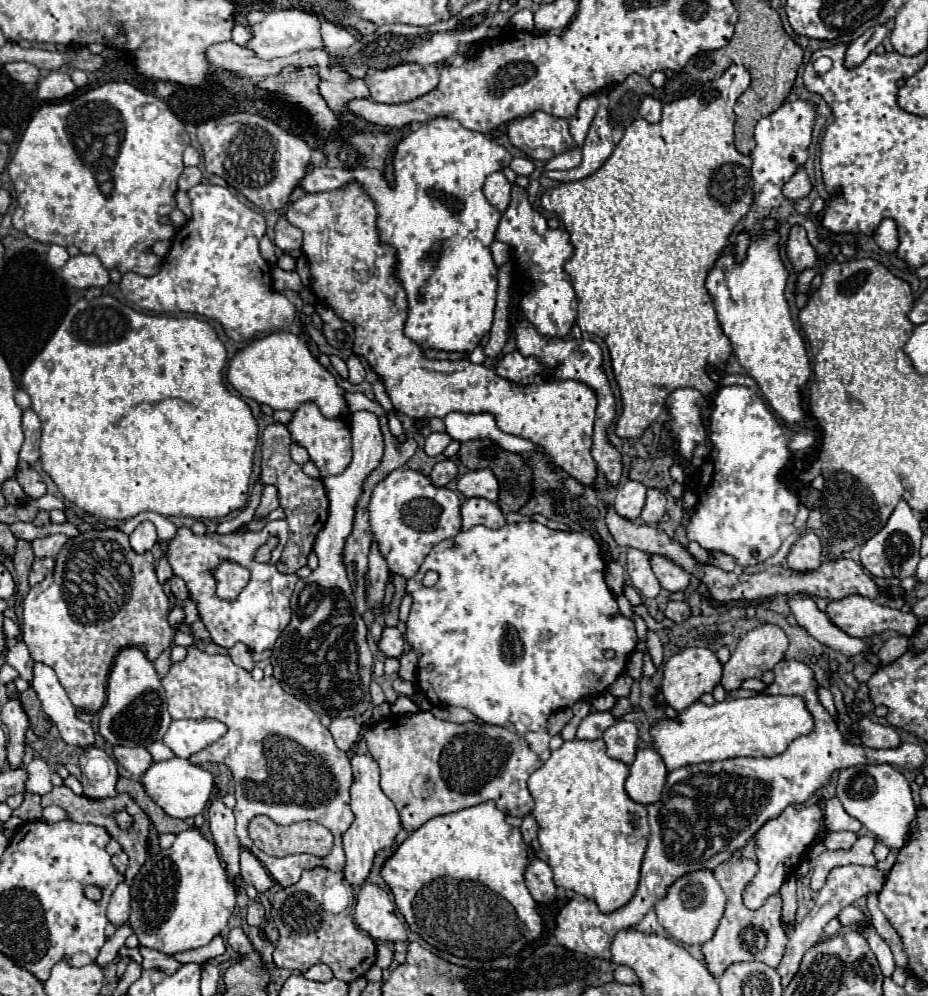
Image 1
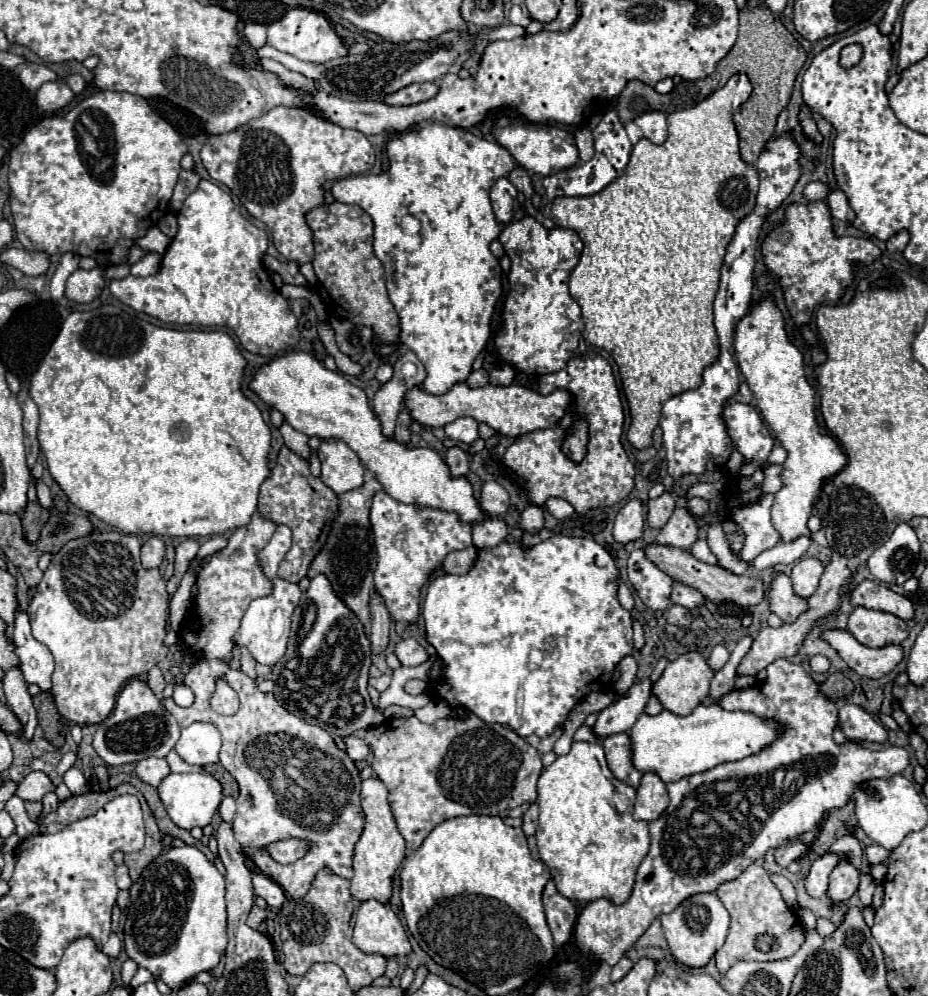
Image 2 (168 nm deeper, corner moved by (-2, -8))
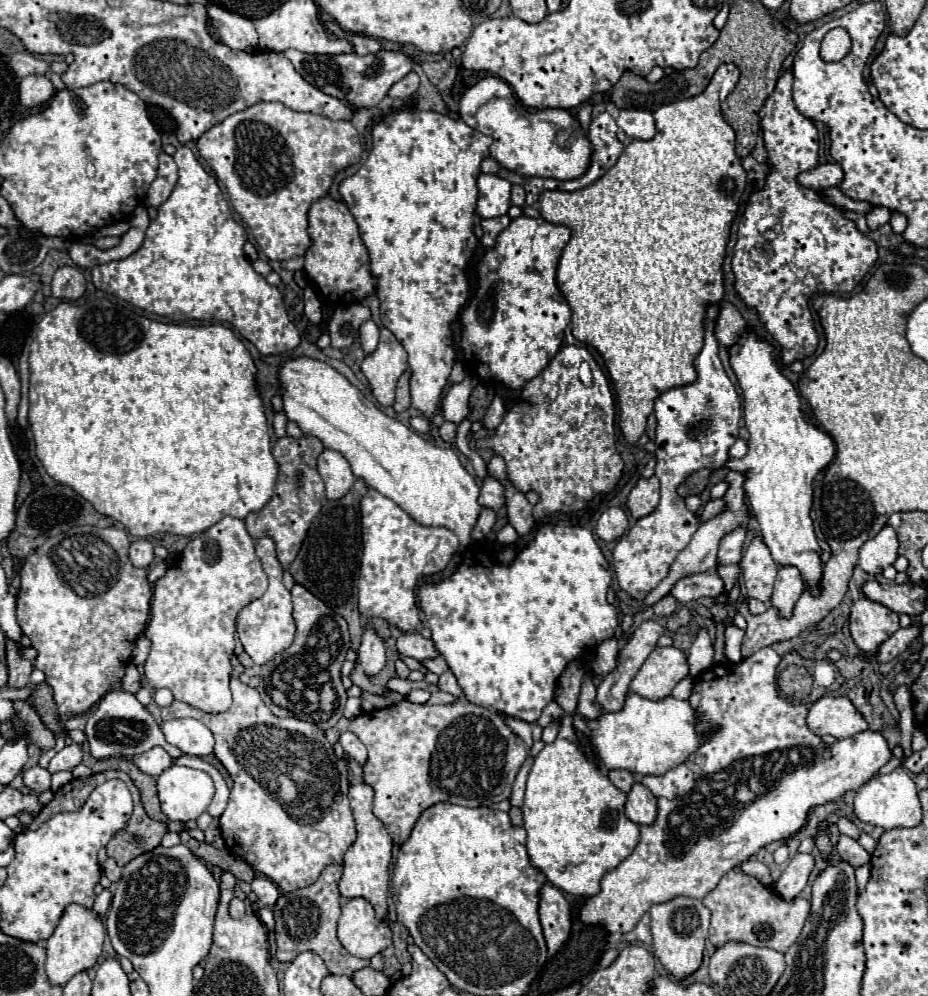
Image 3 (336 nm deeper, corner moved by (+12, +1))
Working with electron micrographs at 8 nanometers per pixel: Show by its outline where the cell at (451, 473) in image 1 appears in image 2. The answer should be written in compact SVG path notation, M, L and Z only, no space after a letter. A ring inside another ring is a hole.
M449 448L445 462L449 466L451 478L467 476L467 472L469 472L469 456L467 456L465 450L461 450L461 448Z

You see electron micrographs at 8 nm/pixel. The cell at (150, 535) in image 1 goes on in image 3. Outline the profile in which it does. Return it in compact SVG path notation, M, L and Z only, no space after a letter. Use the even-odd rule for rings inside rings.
M137 539L135 543L131 543L131 551L129 551L129 559L135 567L147 569L153 561L153 545L147 539Z

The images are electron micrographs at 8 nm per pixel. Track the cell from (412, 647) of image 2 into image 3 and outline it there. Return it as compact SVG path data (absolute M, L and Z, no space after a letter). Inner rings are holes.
M403 633L397 639L397 649L401 655L405 657L413 657L417 661L425 661L425 659L435 659L439 655L439 651L435 649L431 639L425 639L421 633Z

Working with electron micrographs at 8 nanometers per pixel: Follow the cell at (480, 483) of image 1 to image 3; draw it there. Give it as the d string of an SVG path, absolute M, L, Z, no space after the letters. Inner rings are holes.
M487 477L481 485L481 495L479 495L479 503L483 507L489 507L493 511L499 511L505 503L505 487L495 479L495 477Z

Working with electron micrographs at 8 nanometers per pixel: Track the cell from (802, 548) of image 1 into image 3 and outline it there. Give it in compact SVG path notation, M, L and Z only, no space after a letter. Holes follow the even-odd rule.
M779 567L775 589L771 595L771 605L779 611L779 617L789 619L793 615L795 601L805 591L805 585L801 581L801 573L797 567Z

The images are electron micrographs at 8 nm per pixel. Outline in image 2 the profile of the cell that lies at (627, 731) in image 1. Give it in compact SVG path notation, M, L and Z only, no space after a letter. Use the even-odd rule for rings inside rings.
M625 732L613 734L605 740L601 740L601 746L605 750L607 764L611 766L611 772L615 774L615 778L637 788L643 772L635 770L635 766L631 766L631 738L629 738L629 734L625 734Z

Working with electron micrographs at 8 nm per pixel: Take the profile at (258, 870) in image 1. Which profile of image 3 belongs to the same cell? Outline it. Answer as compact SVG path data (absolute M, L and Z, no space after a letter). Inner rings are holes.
M255 877L251 883L253 893L259 897L259 903L263 907L273 907L279 899L279 889L273 881L269 881L267 877Z

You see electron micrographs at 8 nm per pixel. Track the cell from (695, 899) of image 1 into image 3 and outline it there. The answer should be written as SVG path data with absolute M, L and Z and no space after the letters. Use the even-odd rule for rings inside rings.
M675 897L667 903L653 905L651 911L651 933L653 933L653 953L661 961L661 965L677 979L685 979L701 967L703 949L709 929L711 913L699 899Z

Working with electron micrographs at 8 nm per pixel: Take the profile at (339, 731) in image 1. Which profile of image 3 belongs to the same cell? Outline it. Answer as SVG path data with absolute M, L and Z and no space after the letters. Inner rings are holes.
M347 731L347 733L341 735L339 743L341 743L343 751L345 751L351 759L355 759L359 765L365 765L365 761L367 761L367 749L365 749L365 745L357 739L357 735L353 735L351 731Z

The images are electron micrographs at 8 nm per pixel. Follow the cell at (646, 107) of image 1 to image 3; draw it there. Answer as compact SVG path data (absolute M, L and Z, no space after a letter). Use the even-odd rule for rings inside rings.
M621 109L619 117L617 117L617 125L631 139L649 141L655 135L655 119L649 111Z

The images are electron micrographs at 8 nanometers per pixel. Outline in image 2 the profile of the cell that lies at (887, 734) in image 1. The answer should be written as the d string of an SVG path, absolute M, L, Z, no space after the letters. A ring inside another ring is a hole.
M843 704L839 708L839 724L847 740L867 740L875 744L887 742L887 730L857 704Z

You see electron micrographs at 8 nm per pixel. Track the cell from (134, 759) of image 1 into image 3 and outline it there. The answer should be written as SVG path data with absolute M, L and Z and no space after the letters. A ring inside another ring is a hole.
M153 747L153 749L145 751L143 755L135 757L133 761L143 773L147 773L151 777L159 777L165 769L169 769L173 765L173 757L161 747Z

